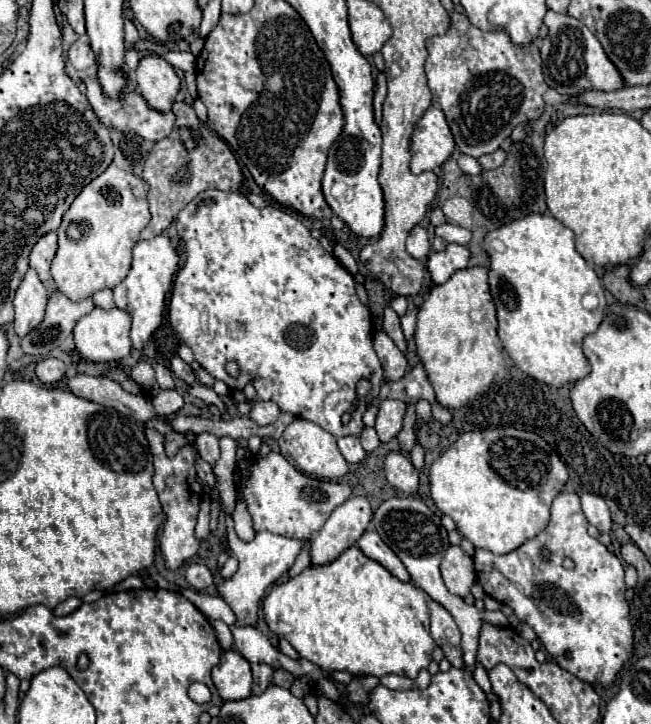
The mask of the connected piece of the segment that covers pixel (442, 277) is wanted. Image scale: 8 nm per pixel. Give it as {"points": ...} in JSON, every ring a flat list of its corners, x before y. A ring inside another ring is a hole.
{"points":[[449,243,443,251,431,253,427,259,427,269,431,273,433,283,441,285,445,283,457,269,465,269,469,263,469,249,465,245]]}

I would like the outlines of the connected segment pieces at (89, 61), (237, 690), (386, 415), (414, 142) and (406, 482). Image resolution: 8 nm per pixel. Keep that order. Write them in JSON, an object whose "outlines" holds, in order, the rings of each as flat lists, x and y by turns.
{"outlines":[[[77,39,71,47,69,47,69,61,75,69,89,69,95,67,95,57,93,57,93,49,89,47,89,43,85,39]],[[229,649,213,667,213,683,225,701,245,699,251,695,251,667,241,653]],[[385,399,379,405,375,429,377,429,377,435,383,443,391,441,401,431,405,411,407,411,407,405,403,401,397,401,397,399]],[[431,105,419,119,411,139,411,171,423,173,441,167,455,149,451,129,437,105]],[[389,453,385,457,385,475,389,485,403,491,405,495,413,495,419,489,419,471,403,453]]]}

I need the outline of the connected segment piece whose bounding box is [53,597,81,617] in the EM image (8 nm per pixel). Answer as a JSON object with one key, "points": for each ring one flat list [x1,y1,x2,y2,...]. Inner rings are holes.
{"points":[[69,597,69,599,65,599,61,605,57,605,55,609,53,609,53,613,55,615,69,615,69,613,73,613,77,607,81,605,81,599,79,597]]}

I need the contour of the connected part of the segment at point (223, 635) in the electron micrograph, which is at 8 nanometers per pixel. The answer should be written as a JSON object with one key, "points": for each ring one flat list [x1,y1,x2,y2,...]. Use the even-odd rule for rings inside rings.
{"points":[[213,621,211,625,213,625,213,629,215,629,215,635,217,635,219,643,221,643,225,649,233,647,233,635,231,635,229,627,227,627,223,621]]}

